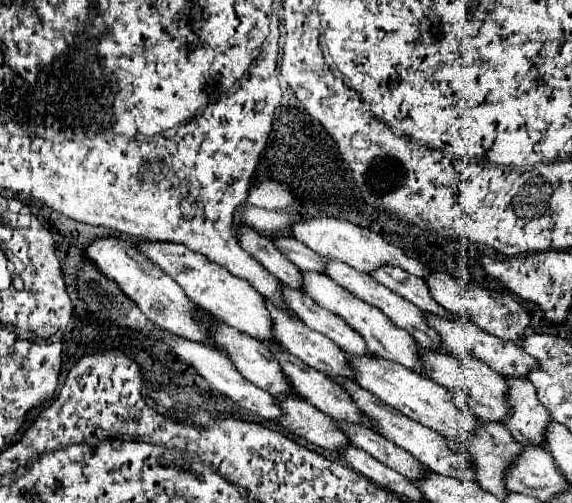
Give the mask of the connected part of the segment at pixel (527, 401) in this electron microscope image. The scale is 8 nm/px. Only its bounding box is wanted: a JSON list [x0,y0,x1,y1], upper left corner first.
[504,378,552,446]

